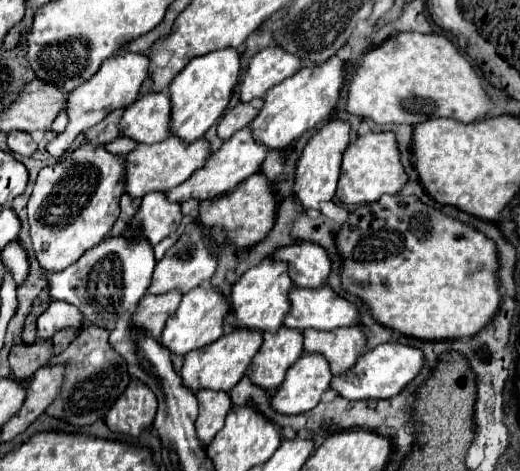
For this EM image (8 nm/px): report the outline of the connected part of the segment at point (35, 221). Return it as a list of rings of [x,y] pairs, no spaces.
[[[87,141],[67,151],[55,165],[41,169],[27,211],[33,249],[45,271],[63,271],[109,235],[119,217],[119,199],[125,191],[123,175],[125,155],[109,153],[103,143],[93,145]]]

